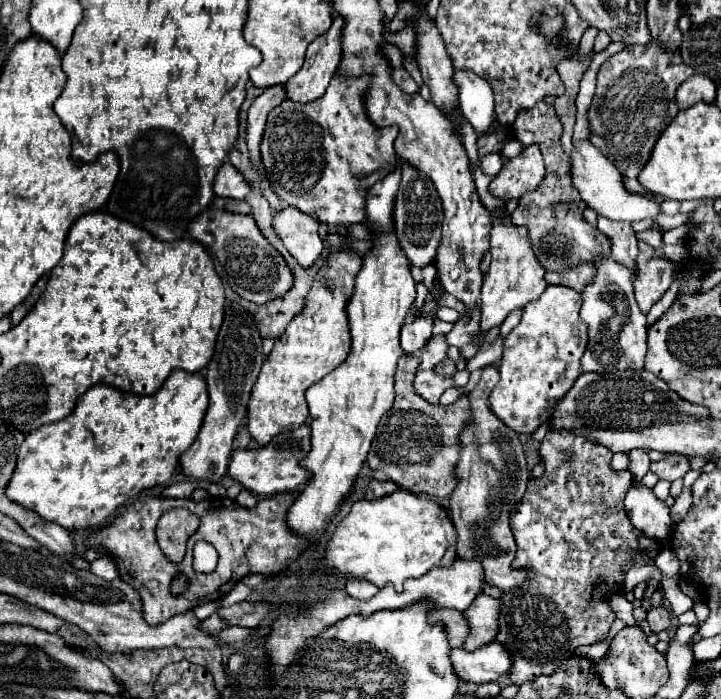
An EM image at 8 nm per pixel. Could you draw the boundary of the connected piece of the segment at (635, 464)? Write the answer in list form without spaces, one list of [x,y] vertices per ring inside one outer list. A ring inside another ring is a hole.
[[[628,451],[628,471],[632,473],[634,481],[640,481],[648,469],[650,469],[650,459],[648,459],[648,453],[646,451]]]

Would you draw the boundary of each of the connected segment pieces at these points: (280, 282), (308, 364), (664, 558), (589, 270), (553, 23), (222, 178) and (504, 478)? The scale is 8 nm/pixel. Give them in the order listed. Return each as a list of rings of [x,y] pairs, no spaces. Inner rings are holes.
[[[210,209],[204,211],[198,219],[194,219],[194,223],[190,223],[190,235],[212,249],[212,253],[222,265],[222,277],[240,297],[264,305],[290,291],[292,273],[288,265],[284,263],[280,253],[264,239],[250,215]]]
[[[334,251],[326,257],[322,267],[316,271],[316,277],[312,281],[312,289],[306,297],[306,305],[302,311],[290,321],[282,337],[274,343],[272,353],[266,357],[262,371],[258,375],[258,381],[254,383],[252,397],[248,401],[248,429],[252,439],[258,445],[270,443],[272,437],[276,437],[284,429],[296,429],[306,423],[308,419],[308,405],[304,399],[306,389],[320,381],[324,375],[328,375],[332,369],[336,369],[340,363],[346,361],[350,353],[350,327],[348,327],[348,315],[346,315],[346,303],[350,301],[354,293],[354,279],[362,267],[362,257],[352,251]]]
[[[664,547],[656,559],[654,559],[656,567],[666,575],[666,577],[678,577],[678,571],[680,571],[680,563],[678,563],[678,557],[674,555],[674,551],[670,547]]]
[[[582,263],[578,267],[570,267],[570,271],[546,271],[546,283],[554,285],[564,285],[572,287],[574,291],[582,291],[582,287],[594,277],[594,265],[592,263]]]
[[[558,15],[558,17],[554,17],[554,19],[546,19],[546,17],[542,17],[542,23],[538,23],[538,25],[542,25],[542,35],[546,35],[548,39],[556,39],[558,37],[558,33],[560,33],[560,29],[562,29],[562,17]]]
[[[226,161],[218,175],[214,177],[214,195],[218,197],[232,197],[232,199],[244,199],[250,193],[248,183],[244,181],[242,173],[238,173],[230,161]]]
[[[496,365],[482,369],[478,385],[468,393],[468,403],[474,411],[472,423],[460,433],[460,459],[456,463],[456,487],[450,493],[450,519],[458,531],[458,557],[466,561],[480,561],[484,577],[500,591],[518,587],[528,575],[526,571],[514,571],[510,567],[514,559],[514,537],[510,531],[510,513],[520,503],[526,483],[530,479],[524,447],[514,431],[506,427],[488,409],[488,395],[498,383]],[[468,503],[482,503],[476,511],[470,511]]]

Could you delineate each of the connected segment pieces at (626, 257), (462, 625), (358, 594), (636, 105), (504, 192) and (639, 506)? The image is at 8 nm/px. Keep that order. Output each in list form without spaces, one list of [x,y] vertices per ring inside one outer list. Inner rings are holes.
[[[598,217],[598,231],[602,231],[604,235],[610,237],[612,241],[612,257],[630,267],[632,273],[638,273],[636,269],[636,255],[638,255],[638,241],[636,241],[636,233],[632,229],[630,223],[622,223],[622,221],[610,221],[606,217]]]
[[[438,609],[438,615],[440,615],[440,621],[446,627],[450,647],[462,647],[466,635],[468,635],[468,623],[462,617],[462,613],[454,611],[454,609]]]
[[[348,579],[346,581],[346,591],[354,595],[356,599],[370,599],[378,593],[378,587],[366,579]]]
[[[654,41],[646,43],[646,47],[626,47],[602,63],[598,71],[596,93],[588,109],[590,133],[598,135],[606,143],[608,157],[622,173],[624,187],[630,193],[640,193],[660,201],[656,195],[650,195],[642,189],[638,175],[648,163],[656,139],[680,111],[676,105],[676,89],[690,75],[694,75],[694,69],[682,61],[680,49],[666,51],[662,43]]]
[[[530,145],[530,147],[524,147],[524,151],[522,151],[516,159],[510,159],[510,161],[502,167],[502,171],[500,171],[500,173],[492,179],[492,183],[490,183],[490,193],[496,195],[496,197],[500,197],[502,201],[508,201],[508,199],[512,199],[512,197],[520,199],[522,195],[534,191],[534,189],[540,185],[542,179],[544,179],[542,153],[540,153],[538,145]]]
[[[636,483],[626,493],[626,513],[636,529],[646,533],[650,539],[666,539],[674,527],[670,511],[664,501],[656,499],[650,487]]]

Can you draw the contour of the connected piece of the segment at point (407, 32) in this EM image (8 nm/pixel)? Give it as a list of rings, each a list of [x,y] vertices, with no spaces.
[[[405,28],[402,31],[395,32],[402,34],[384,33],[386,41],[396,45],[407,57],[414,57],[414,45],[416,45],[416,34],[412,28]]]

